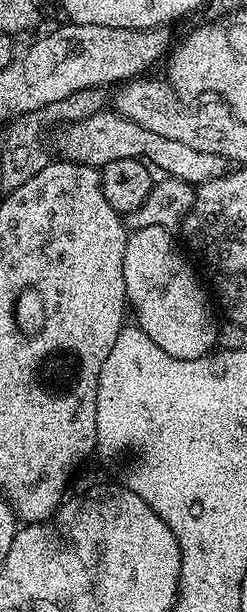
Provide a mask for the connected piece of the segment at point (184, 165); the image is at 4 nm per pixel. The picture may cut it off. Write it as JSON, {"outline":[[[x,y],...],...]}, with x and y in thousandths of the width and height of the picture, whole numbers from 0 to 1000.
{"outline":[[[425,176],[381,190],[348,190],[348,196],[296,199],[247,211],[243,245],[283,265],[328,265],[352,271],[417,275],[445,261],[543,261],[563,258],[628,275],[652,286],[717,291],[741,297],[806,301],[895,291],[915,283],[915,260],[866,255],[866,248],[798,248],[785,242],[733,235],[721,229],[684,229],[672,222],[636,222],[575,209],[575,203],[543,203],[510,190],[470,185],[466,178]]]}

